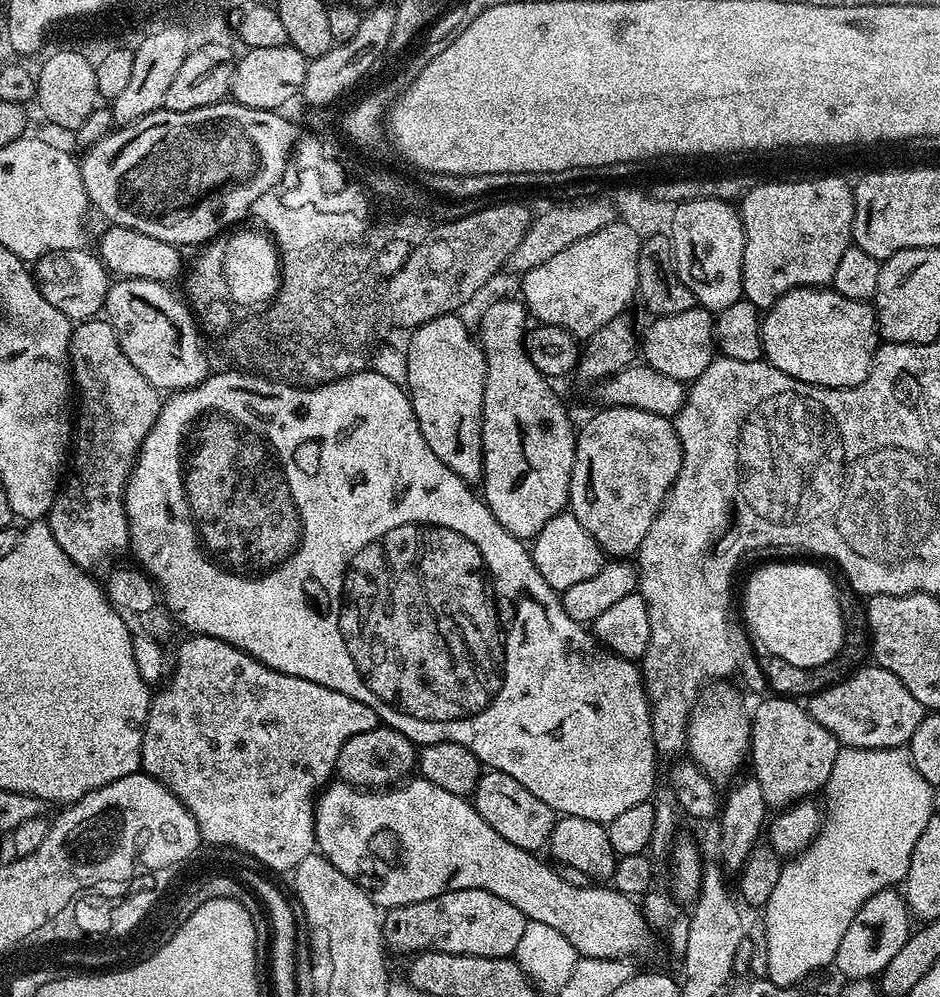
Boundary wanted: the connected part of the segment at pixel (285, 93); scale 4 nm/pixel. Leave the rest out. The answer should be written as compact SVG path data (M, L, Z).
M291 44L266 46L265 48L249 47L244 57L237 59L232 73L231 99L247 108L283 109L287 100L297 99L303 89L308 60L293 48Z

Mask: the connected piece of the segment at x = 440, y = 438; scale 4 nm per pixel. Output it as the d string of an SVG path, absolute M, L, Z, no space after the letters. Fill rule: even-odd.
M445 314L430 322L420 325L411 333L412 341L406 344L408 357L408 383L406 391L412 402L418 426L422 430L422 438L446 462L458 478L476 482L484 474L484 451L482 450L482 406L484 405L484 375L487 362L484 360L484 349L468 333L466 325L456 314Z

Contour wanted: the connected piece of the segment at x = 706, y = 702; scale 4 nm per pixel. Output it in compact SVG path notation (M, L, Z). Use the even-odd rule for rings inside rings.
M732 682L709 683L701 691L700 697L696 699L696 705L692 708L692 717L688 719L687 755L692 763L700 767L717 786L727 785L737 779L738 773L736 771L743 764L745 767L752 747L752 708L744 701L745 693L739 687L737 688L732 685Z

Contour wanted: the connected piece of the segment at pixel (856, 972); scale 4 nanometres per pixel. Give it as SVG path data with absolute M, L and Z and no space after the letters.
M887 888L874 894L856 911L846 934L842 934L842 946L838 946L834 968L844 975L845 981L879 977L886 962L890 962L890 958L894 958L894 954L906 946L913 928L913 917L899 891Z

